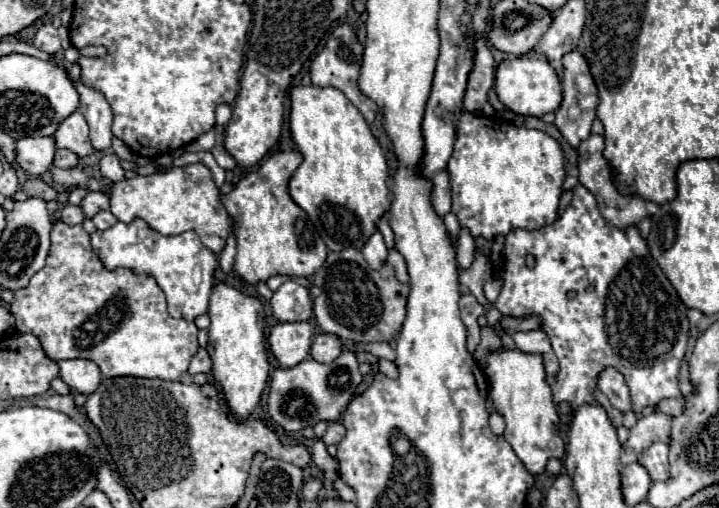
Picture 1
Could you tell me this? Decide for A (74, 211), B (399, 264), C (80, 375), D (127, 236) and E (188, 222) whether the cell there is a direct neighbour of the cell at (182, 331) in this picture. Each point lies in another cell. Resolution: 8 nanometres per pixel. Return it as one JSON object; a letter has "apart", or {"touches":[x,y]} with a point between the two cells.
{"A":{"touches":[70,224]},"B":"apart","C":{"touches":[89,360]},"D":{"touches":[138,273]},"E":"apart"}

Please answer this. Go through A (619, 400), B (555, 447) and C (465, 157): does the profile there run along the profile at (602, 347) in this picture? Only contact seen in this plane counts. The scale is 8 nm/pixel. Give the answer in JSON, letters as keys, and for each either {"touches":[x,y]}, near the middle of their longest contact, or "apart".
{"A":{"touches":[614,367]},"B":{"touches":[552,396]},"C":{"touches":[529,229]}}

